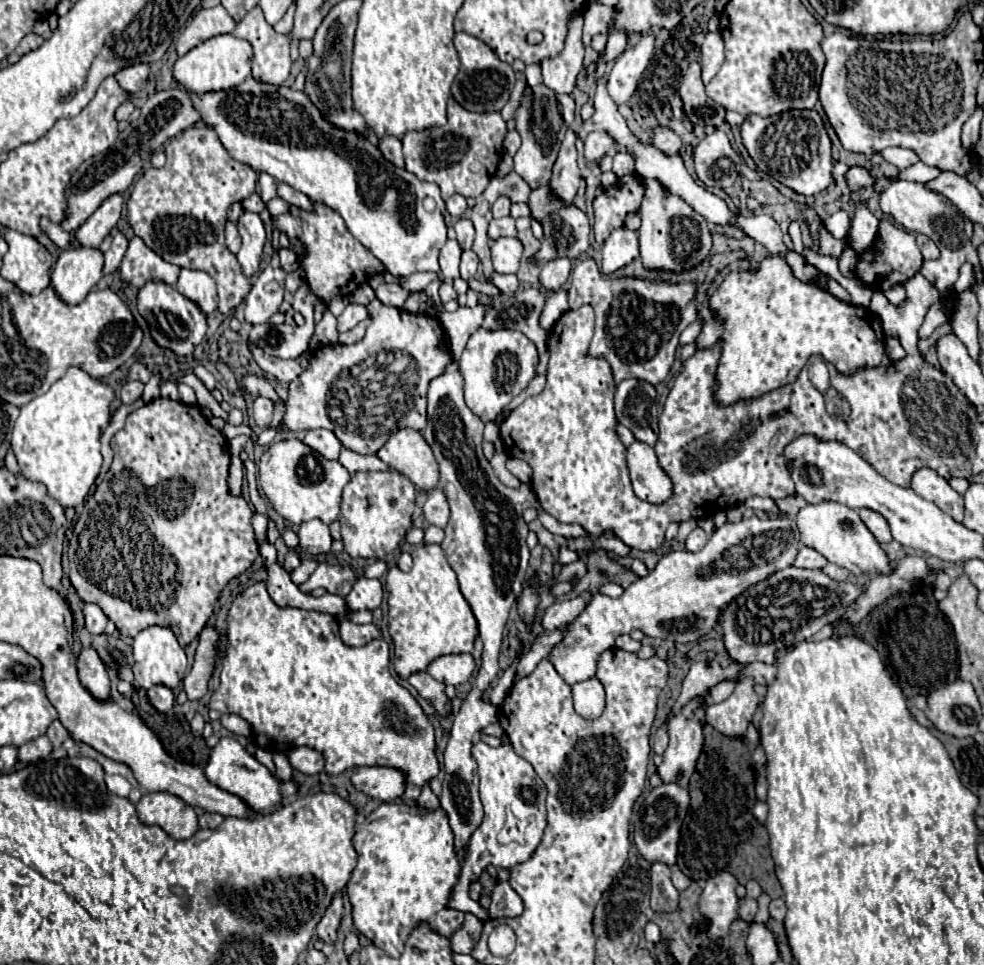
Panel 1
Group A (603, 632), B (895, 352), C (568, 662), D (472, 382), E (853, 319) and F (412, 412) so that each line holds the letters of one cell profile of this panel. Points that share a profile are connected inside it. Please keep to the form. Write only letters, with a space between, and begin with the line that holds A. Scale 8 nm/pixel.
A C
B
D
E
F

